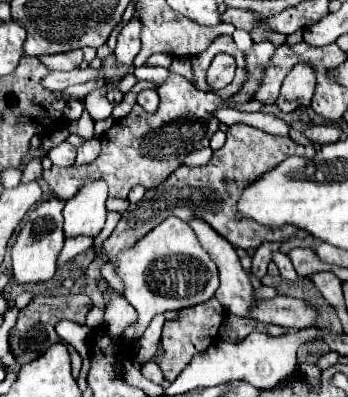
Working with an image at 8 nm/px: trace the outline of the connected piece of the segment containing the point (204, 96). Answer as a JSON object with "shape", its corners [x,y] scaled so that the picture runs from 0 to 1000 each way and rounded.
{"shape":[[[779,106],[727,111],[721,131],[704,141],[710,202],[693,217],[693,227],[664,247],[635,247],[618,232],[566,227],[526,191],[491,186],[486,202],[451,224],[463,247],[451,282],[422,282],[399,262],[388,262],[371,292],[336,302],[319,317],[319,327],[307,327],[290,343],[290,388],[267,413],[198,418],[198,423],[147,418],[141,428],[124,428],[124,448],[152,474],[152,489],[175,504],[210,499],[244,463],[273,453],[296,453],[313,463],[319,499],[365,499],[382,469],[411,469],[422,479],[451,474],[514,418],[526,418],[526,398],[537,388],[601,368],[601,343],[612,343],[629,327],[629,302],[618,297],[618,277],[664,272],[664,262],[721,257],[784,136],[790,136],[790,116]]]}

